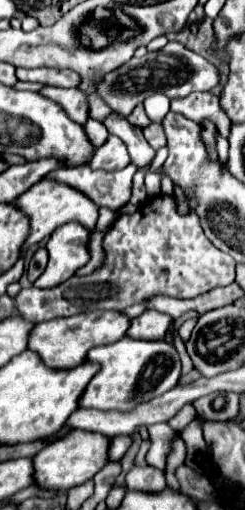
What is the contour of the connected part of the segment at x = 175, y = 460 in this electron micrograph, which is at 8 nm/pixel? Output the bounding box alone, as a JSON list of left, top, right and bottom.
[165,435,186,492]

